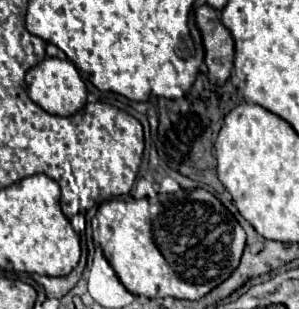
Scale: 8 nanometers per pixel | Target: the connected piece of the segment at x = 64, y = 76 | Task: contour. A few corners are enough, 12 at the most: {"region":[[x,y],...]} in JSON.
{"region":[[44,58],[26,74],[42,110],[72,116],[86,86],[70,60]]}

